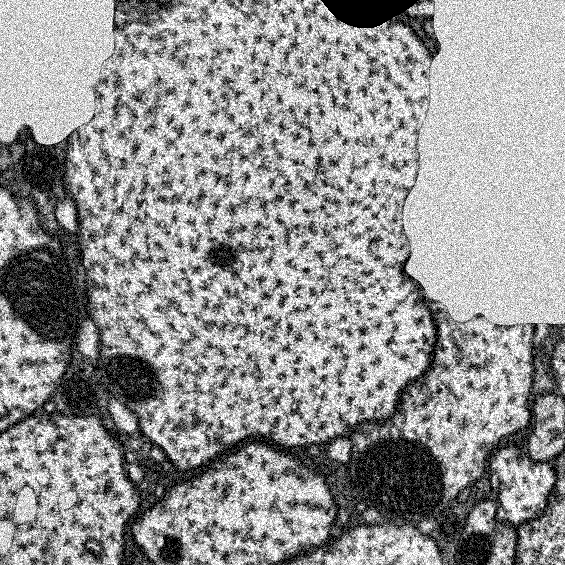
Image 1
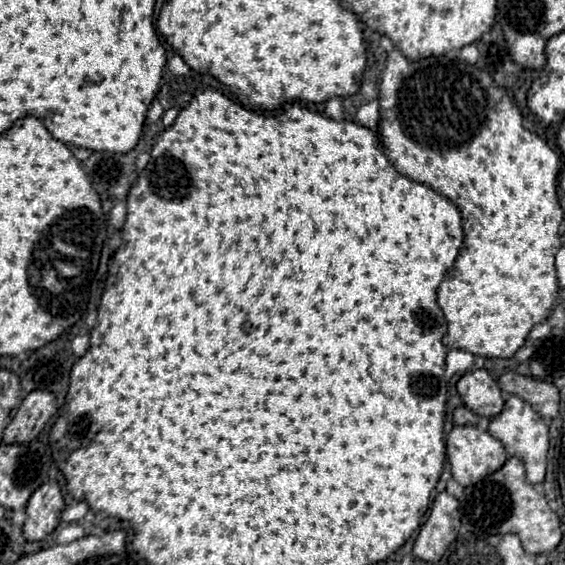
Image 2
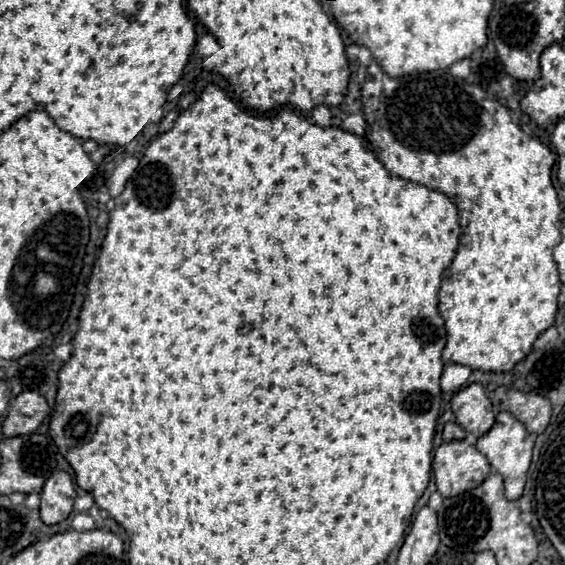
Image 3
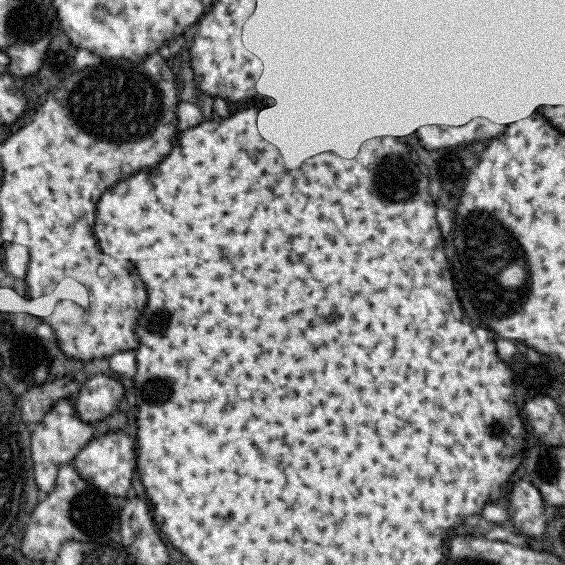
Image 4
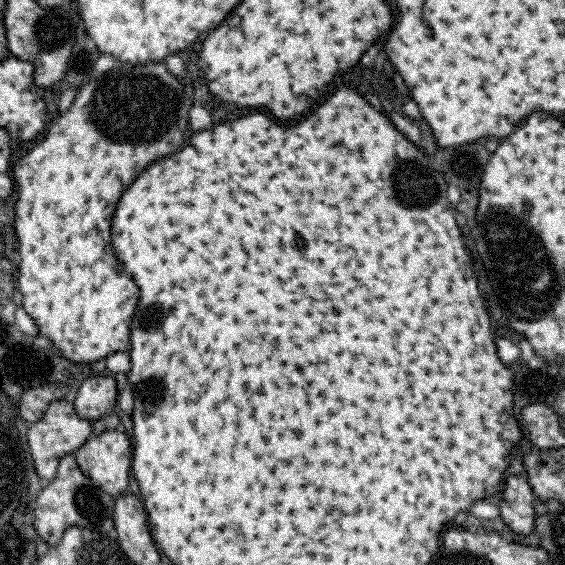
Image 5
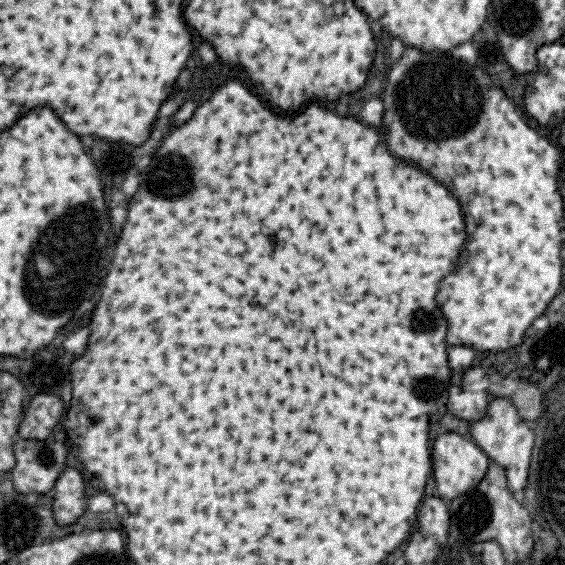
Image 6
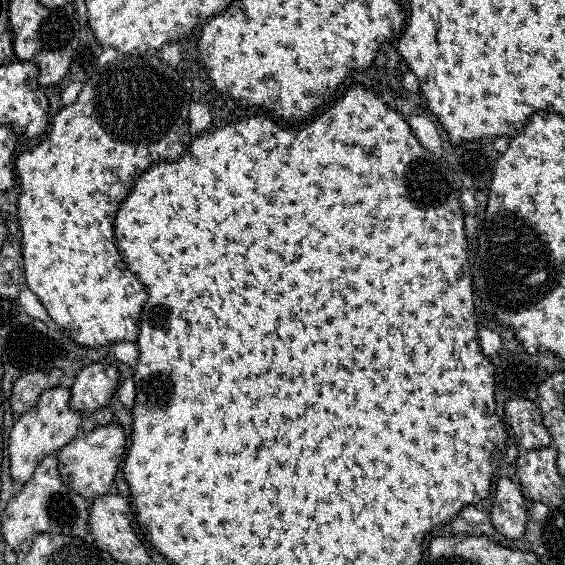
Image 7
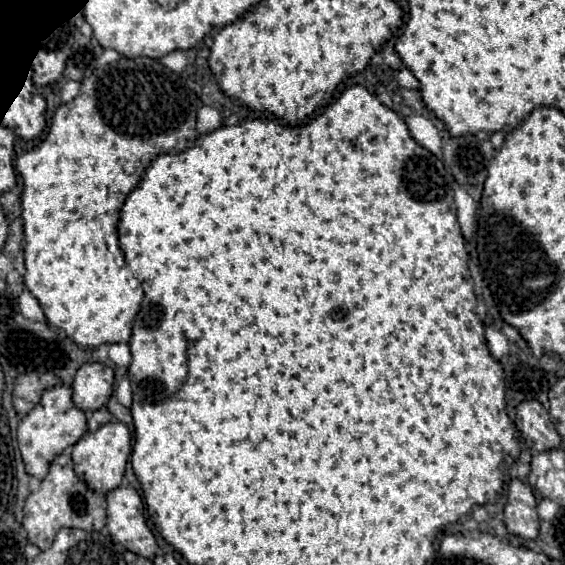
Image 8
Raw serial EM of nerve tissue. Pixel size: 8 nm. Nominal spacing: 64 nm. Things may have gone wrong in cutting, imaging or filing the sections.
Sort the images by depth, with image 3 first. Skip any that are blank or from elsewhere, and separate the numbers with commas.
3, 2, 4, 6, 5, 7, 8, 1

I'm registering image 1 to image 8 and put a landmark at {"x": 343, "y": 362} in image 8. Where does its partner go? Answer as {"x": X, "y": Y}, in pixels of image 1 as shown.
{"x": 224, "y": 203}

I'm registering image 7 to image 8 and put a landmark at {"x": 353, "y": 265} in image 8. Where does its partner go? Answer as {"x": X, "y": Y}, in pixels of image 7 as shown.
{"x": 351, "y": 273}

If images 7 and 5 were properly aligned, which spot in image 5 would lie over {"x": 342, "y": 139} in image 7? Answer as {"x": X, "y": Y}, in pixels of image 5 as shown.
{"x": 332, "y": 140}

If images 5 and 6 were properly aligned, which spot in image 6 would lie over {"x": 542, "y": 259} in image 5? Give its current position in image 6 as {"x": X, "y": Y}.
{"x": 36, "y": 254}

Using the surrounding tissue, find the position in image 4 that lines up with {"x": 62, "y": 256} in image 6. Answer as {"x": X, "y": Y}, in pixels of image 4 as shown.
{"x": 495, "y": 260}

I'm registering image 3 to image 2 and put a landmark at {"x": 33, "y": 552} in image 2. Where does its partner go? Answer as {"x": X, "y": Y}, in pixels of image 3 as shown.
{"x": 49, "y": 535}

